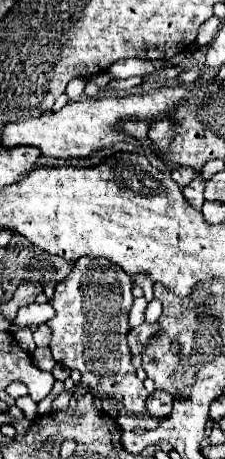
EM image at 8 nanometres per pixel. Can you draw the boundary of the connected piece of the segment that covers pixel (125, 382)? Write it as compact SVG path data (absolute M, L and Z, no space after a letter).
M81 257L71 273L55 285L55 295L51 297L49 303L55 309L55 317L47 321L53 337L51 337L51 353L57 363L65 365L67 369L77 369L81 371L83 387L89 387L97 391L101 397L111 397L119 401L131 415L143 413L145 411L145 399L149 393L143 387L143 381L135 377L135 369L131 365L131 351L127 345L127 333L129 333L129 311L133 305L133 295L131 295L133 279L115 263L109 259L91 259L91 257Z

